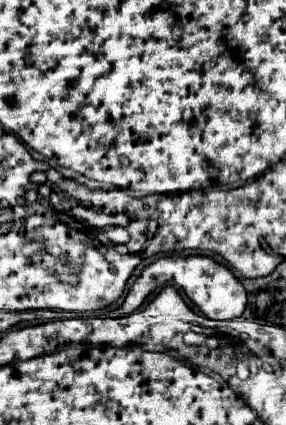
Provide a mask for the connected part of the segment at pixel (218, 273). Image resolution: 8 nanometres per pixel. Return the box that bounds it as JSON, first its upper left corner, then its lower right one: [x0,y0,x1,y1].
[108,256,248,320]

